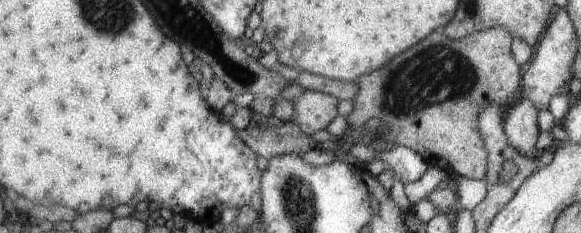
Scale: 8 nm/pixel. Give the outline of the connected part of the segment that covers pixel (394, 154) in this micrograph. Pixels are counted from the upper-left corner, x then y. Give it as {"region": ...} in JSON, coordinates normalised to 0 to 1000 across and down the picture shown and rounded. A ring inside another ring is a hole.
{"region":[[[694,622],[673,635],[668,652],[649,657],[647,682],[666,695],[680,764],[694,785],[721,773],[740,708],[725,661]]]}

